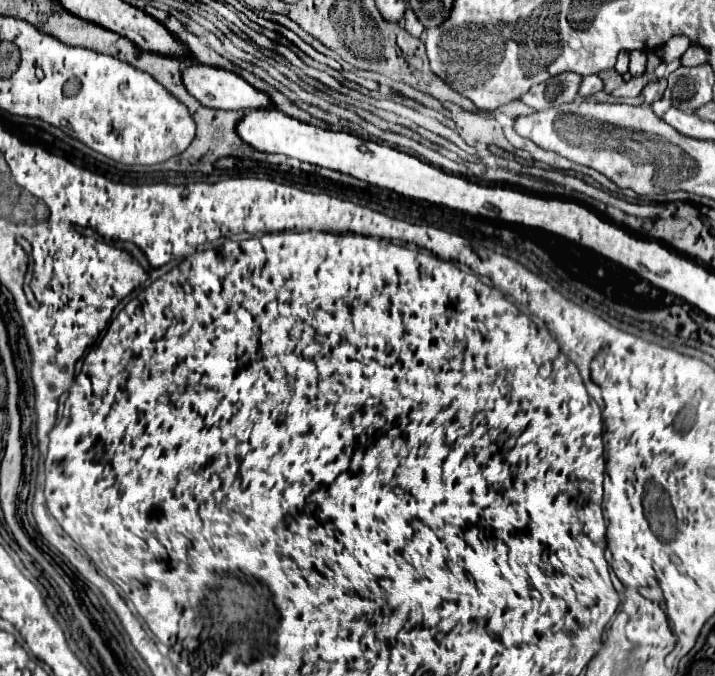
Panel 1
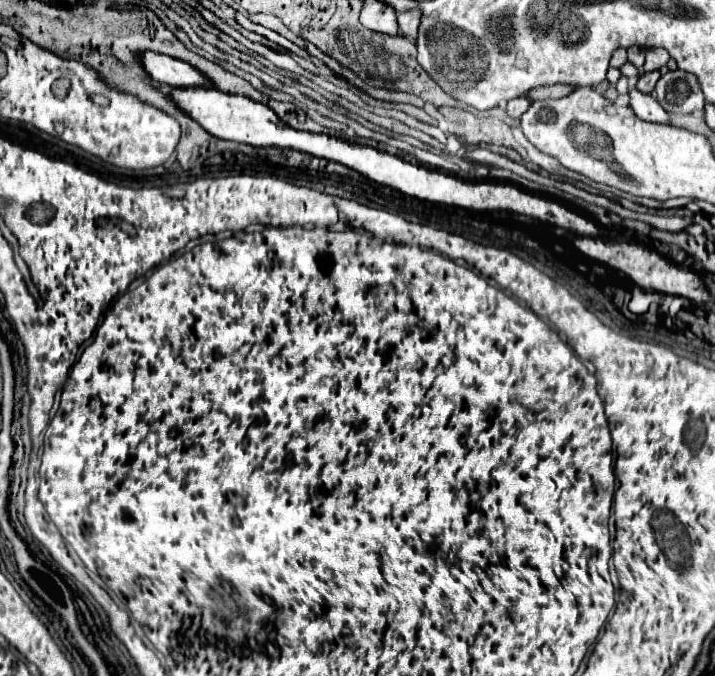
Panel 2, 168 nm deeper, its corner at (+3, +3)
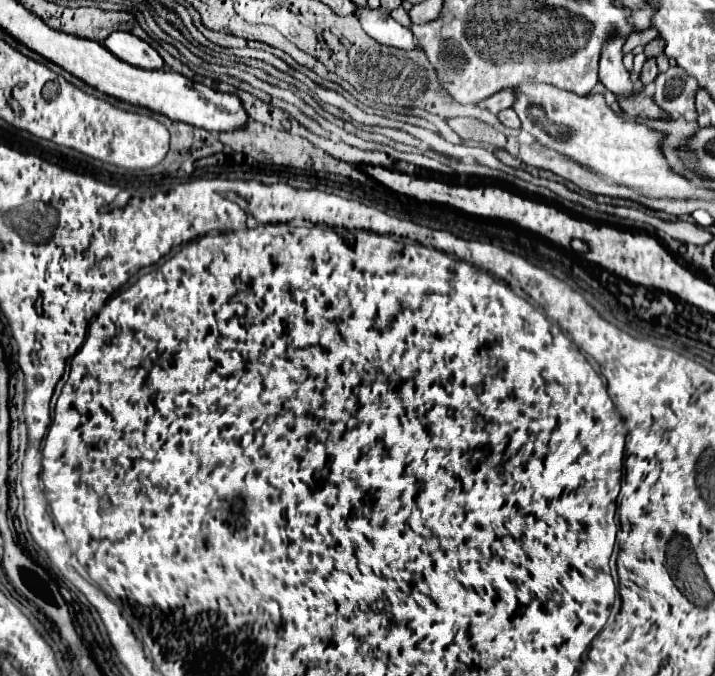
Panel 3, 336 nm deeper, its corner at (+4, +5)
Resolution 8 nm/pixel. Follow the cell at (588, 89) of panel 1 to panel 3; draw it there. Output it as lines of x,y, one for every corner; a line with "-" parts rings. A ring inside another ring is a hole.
504,89
500,93
494,93
494,97
488,97
488,101
482,103
482,107
486,107
492,113
500,113
506,107
512,107
516,103
516,91
514,89

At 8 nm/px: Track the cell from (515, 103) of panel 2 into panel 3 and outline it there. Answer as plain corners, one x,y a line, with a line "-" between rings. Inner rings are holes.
504,109
498,113
498,119
506,125
506,127
512,127
512,129
520,129
520,119
516,115
514,109

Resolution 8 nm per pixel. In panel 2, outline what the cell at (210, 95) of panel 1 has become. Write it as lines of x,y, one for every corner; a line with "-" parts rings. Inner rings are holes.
143,51
139,55
141,67
149,73
149,77
157,83
165,83
171,87
213,87
205,75
201,75
195,67
185,61
173,59
169,55
161,55
155,51

